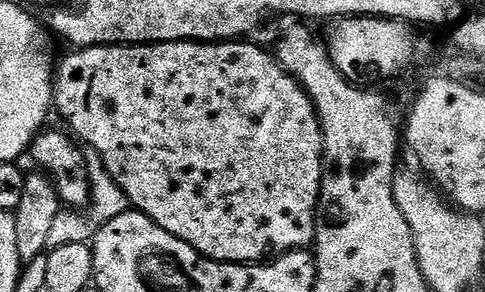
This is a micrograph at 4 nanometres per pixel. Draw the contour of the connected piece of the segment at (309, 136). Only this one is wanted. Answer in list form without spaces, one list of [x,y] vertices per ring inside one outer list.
[[[179,40],[169,44],[134,44],[131,46],[97,46],[94,48],[78,48],[69,51],[69,56],[64,61],[59,61],[54,72],[54,108],[60,116],[69,124],[71,135],[77,141],[86,143],[92,147],[91,151],[99,156],[104,163],[104,168],[114,178],[114,182],[126,194],[129,205],[135,211],[146,214],[162,230],[174,234],[174,238],[182,238],[182,242],[189,244],[194,250],[198,250],[203,256],[209,256],[212,260],[221,260],[223,264],[259,264],[269,258],[283,256],[285,252],[308,250],[313,247],[316,238],[316,209],[320,202],[320,179],[324,176],[324,132],[320,129],[320,119],[316,116],[316,108],[308,97],[308,91],[300,85],[299,80],[292,76],[280,64],[271,51],[263,52],[252,42],[197,42],[195,40]]]

